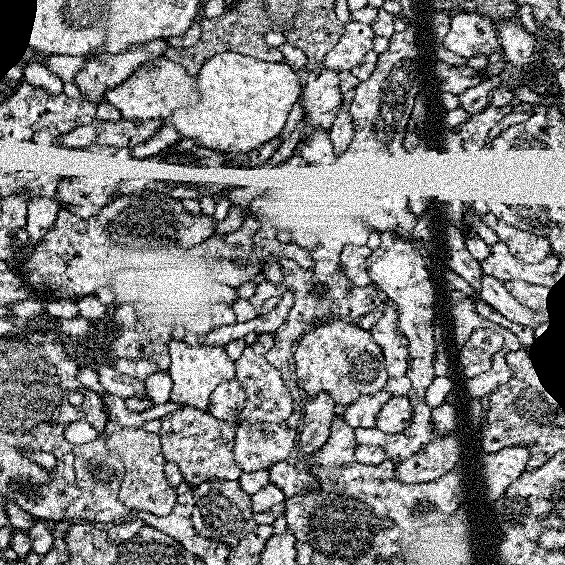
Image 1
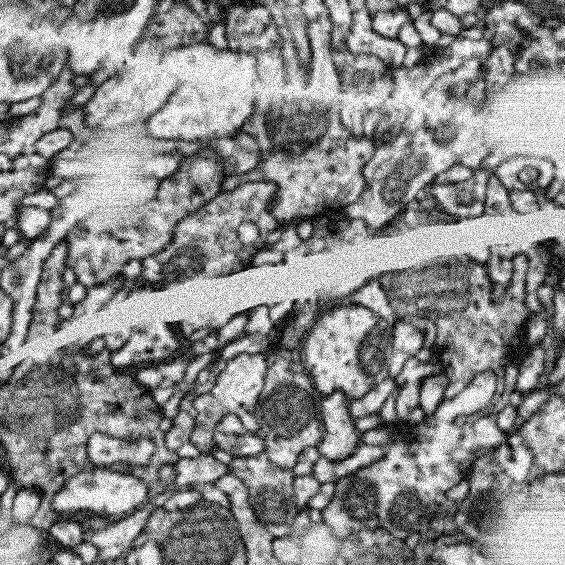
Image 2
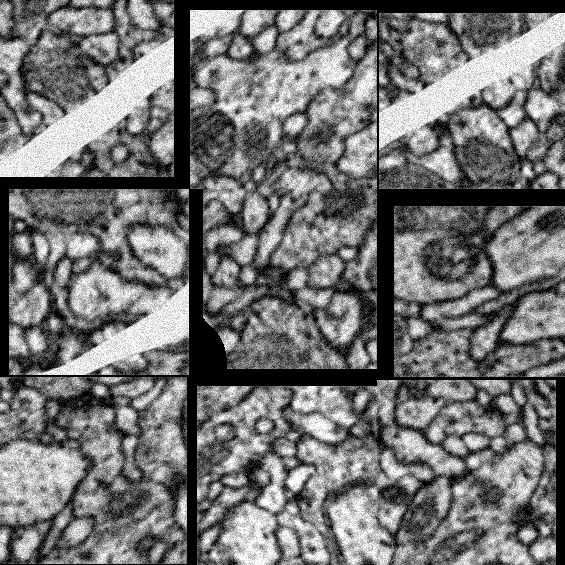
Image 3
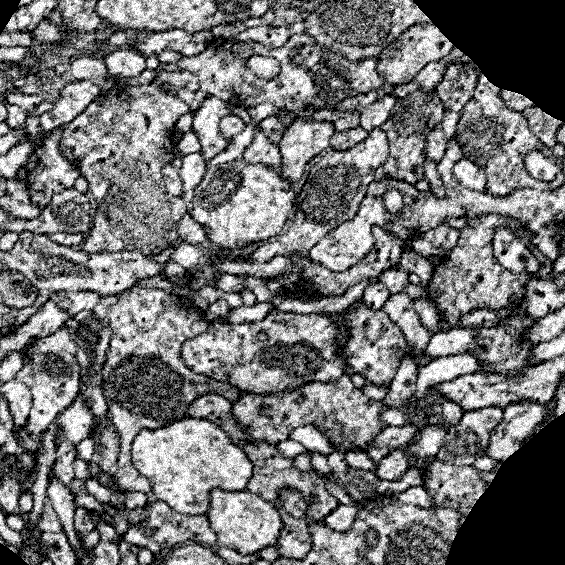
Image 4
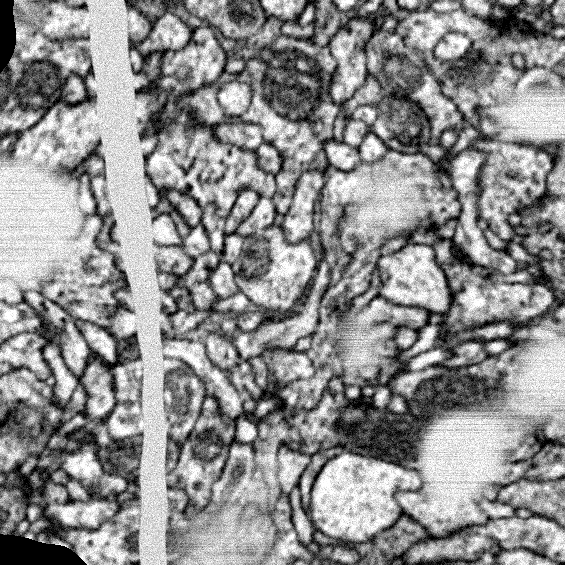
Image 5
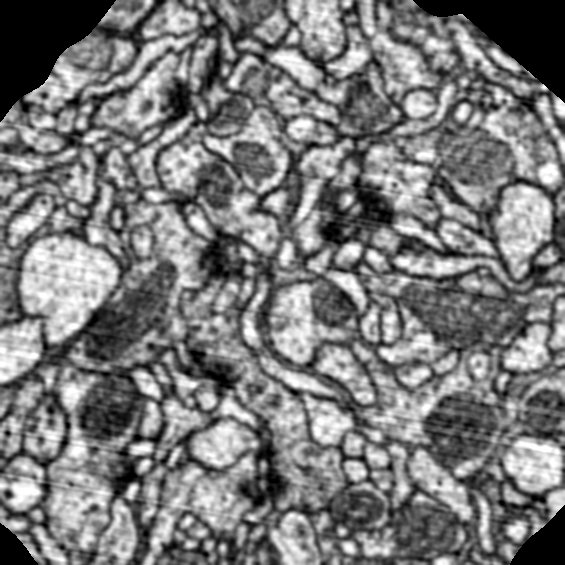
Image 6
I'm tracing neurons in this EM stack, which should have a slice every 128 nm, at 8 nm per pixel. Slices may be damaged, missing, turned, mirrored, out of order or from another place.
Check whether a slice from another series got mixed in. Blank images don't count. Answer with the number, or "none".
none

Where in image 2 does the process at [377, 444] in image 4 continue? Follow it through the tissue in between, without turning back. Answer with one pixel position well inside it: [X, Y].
[48, 413]

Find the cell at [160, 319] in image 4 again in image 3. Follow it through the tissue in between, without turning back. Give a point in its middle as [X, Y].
[130, 512]

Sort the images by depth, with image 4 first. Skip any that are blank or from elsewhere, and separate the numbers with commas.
4, 2, 3, 1, 5, 6

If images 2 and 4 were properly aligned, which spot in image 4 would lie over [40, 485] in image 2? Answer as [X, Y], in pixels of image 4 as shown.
[555, 301]

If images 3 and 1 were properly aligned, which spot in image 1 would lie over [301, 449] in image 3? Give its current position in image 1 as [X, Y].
[277, 288]

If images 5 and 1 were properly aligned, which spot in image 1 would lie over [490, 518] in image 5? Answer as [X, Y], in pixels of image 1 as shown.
[97, 84]

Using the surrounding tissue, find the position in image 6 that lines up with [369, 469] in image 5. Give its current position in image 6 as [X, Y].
[87, 303]

